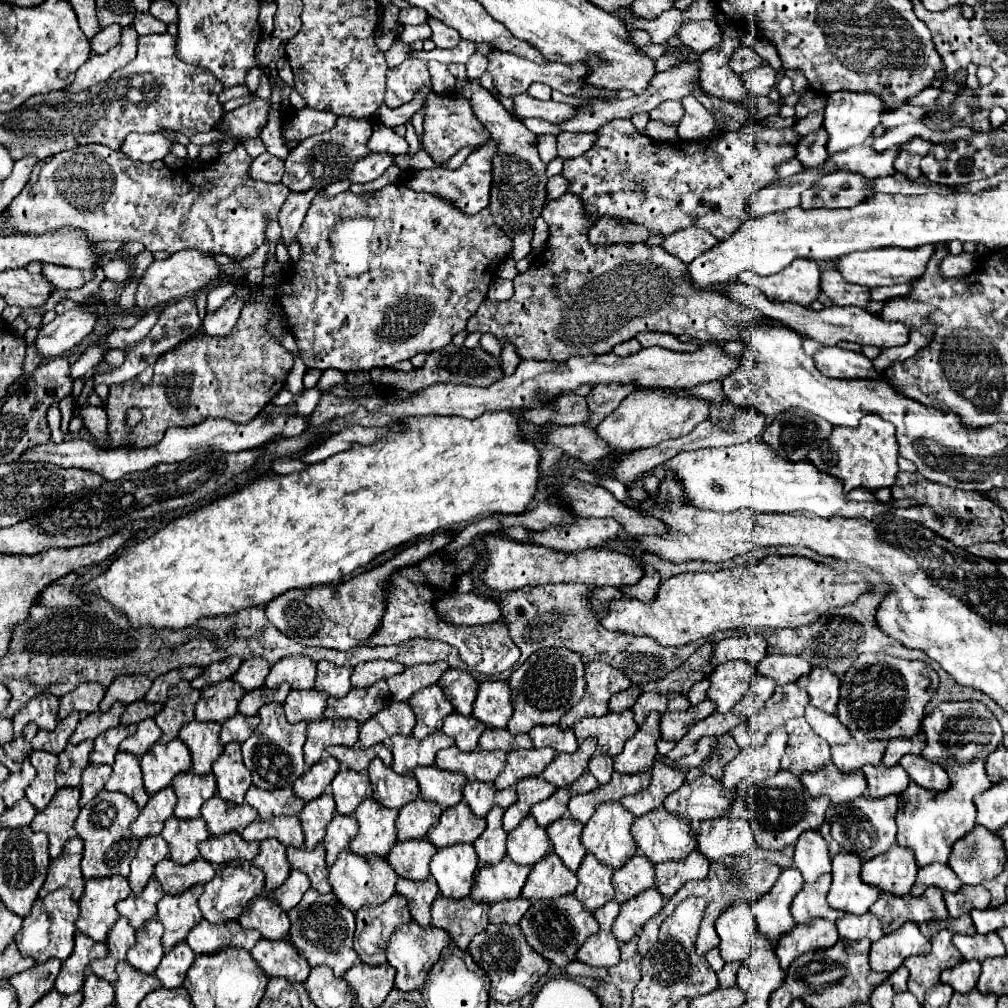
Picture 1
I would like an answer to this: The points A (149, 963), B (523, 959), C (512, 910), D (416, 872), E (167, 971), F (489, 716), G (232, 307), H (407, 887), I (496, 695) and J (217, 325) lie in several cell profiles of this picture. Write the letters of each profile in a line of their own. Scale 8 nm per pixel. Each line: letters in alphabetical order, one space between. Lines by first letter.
A
B
C
D
E
F I
G J
H

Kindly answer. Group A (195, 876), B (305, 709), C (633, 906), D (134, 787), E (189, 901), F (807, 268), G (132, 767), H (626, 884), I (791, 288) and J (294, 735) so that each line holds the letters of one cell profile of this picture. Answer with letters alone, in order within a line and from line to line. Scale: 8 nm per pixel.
A
B
C
D G
E
F I
H
J

